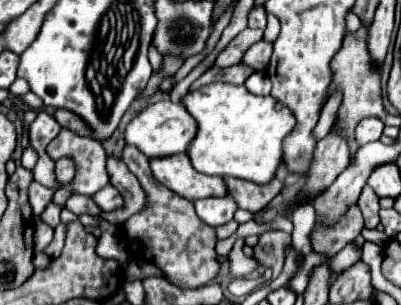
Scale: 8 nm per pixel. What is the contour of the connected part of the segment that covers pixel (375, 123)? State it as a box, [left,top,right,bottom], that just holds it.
[355,118,383,146]

